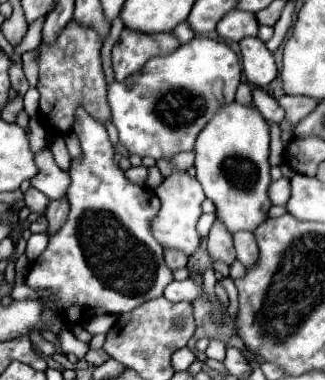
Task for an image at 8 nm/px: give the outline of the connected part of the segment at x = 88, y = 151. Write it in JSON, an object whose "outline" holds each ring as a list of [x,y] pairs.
{"outline":[[[77,109],[73,133],[81,141],[83,155],[71,163],[71,187],[67,193],[71,211],[67,223],[59,229],[57,235],[49,237],[47,249],[37,261],[33,261],[31,271],[25,283],[33,289],[49,287],[55,291],[55,301],[49,305],[61,309],[67,323],[85,323],[87,319],[103,313],[127,313],[145,301],[163,295],[163,289],[173,281],[171,269],[163,261],[163,249],[149,229],[149,221],[157,215],[159,199],[151,189],[143,189],[135,183],[129,183],[123,171],[113,161],[113,147],[105,127],[89,117],[85,109]]]}

